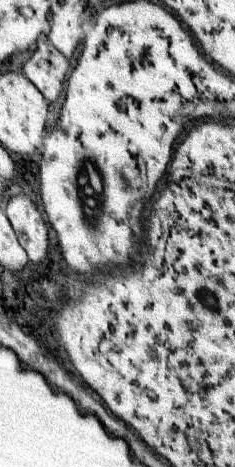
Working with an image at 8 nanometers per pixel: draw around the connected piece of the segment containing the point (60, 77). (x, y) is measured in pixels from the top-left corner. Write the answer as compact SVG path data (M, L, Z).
M43 34L43 38L37 42L37 50L25 62L23 74L39 88L49 102L55 102L63 92L67 72L67 58Z

